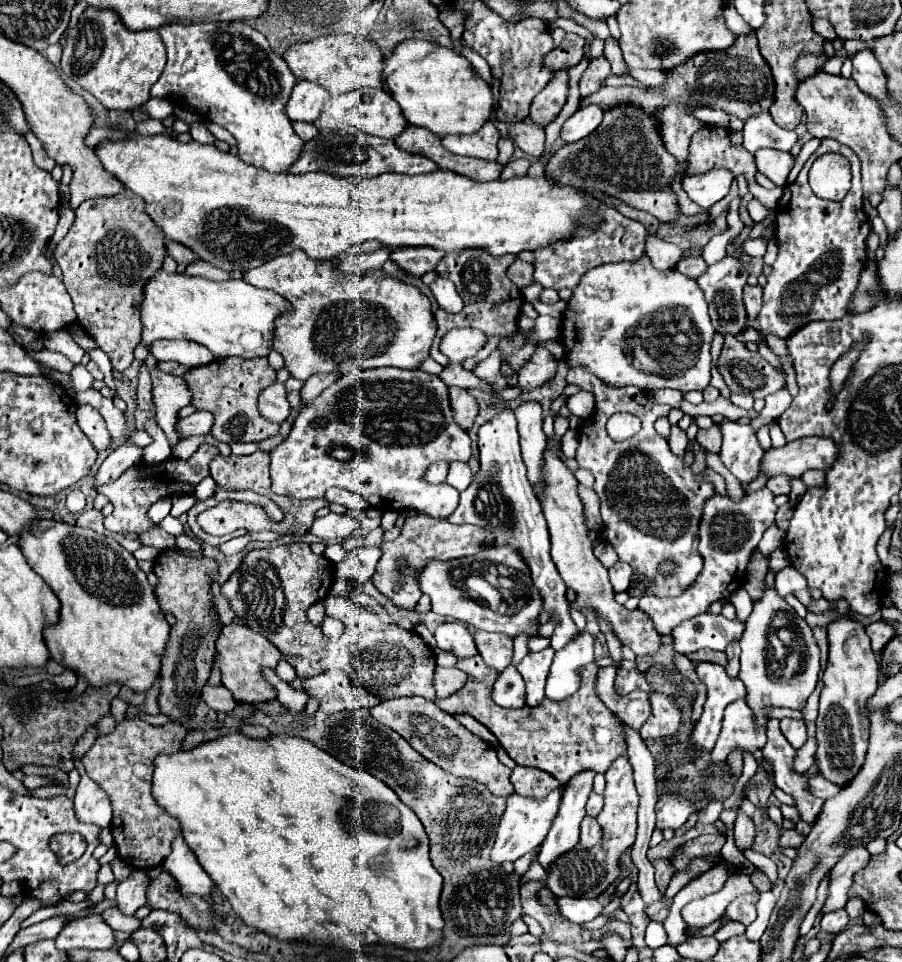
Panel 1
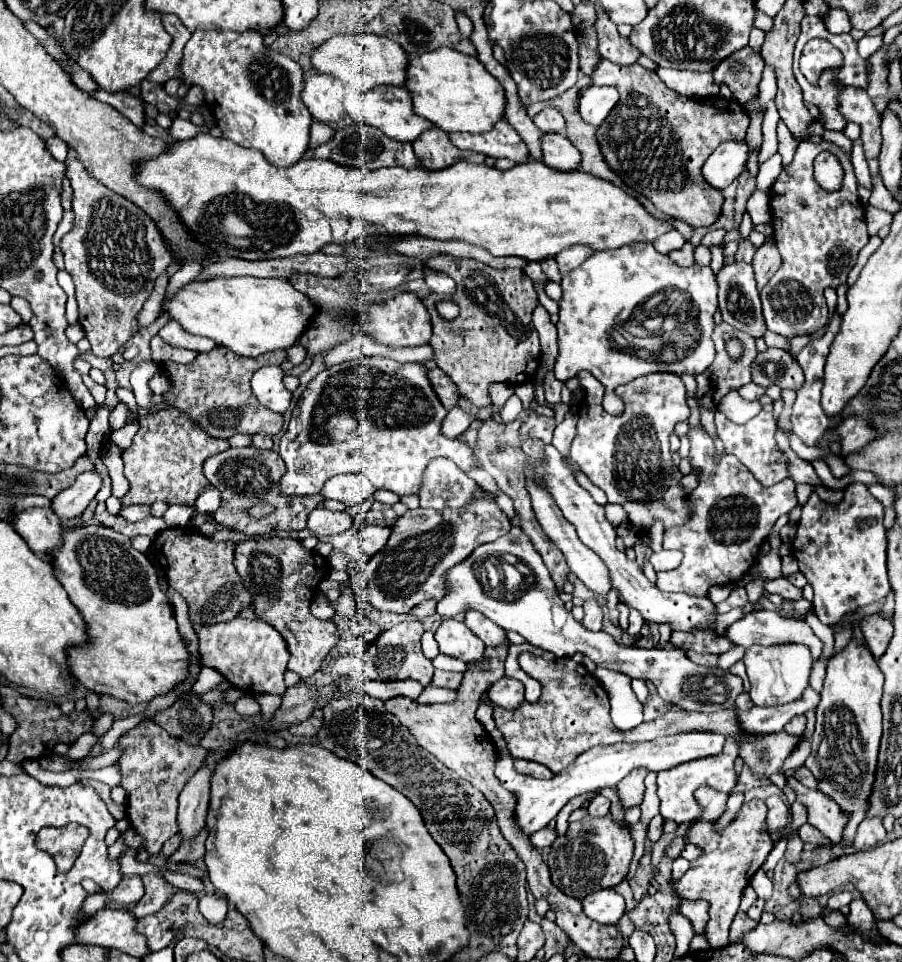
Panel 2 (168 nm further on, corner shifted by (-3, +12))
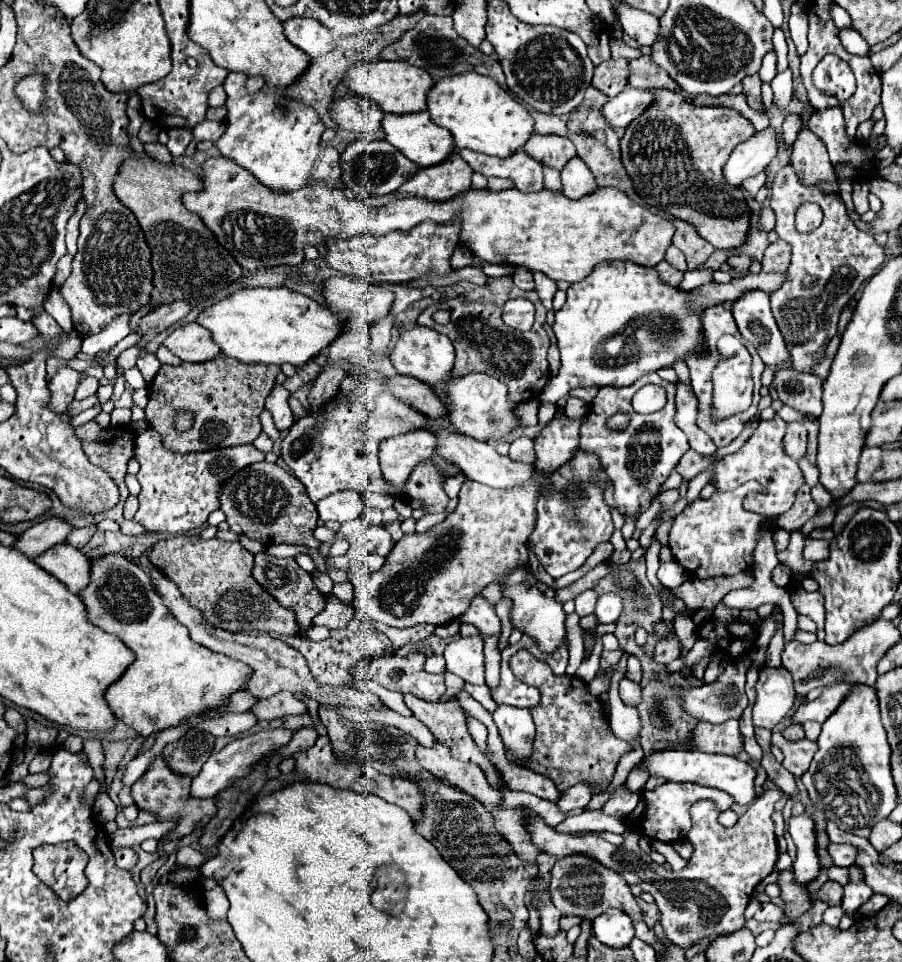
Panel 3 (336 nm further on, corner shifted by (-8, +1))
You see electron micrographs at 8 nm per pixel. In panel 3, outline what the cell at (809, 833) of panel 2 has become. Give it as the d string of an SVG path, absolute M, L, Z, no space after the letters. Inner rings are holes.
M831 843L829 845L829 853L831 853L831 857L833 857L837 867L851 867L851 865L855 865L857 847L853 847L853 845L847 845L847 843L845 845L835 845L835 843Z

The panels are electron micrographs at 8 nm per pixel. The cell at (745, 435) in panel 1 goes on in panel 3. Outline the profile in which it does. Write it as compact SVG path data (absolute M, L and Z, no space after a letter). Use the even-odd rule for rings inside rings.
M775 415L771 421L761 421L757 431L753 433L753 437L737 453L727 455L723 459L723 465L715 467L713 479L711 479L715 483L715 489L717 491L729 491L729 489L743 485L749 479L757 479L767 489L767 493L755 495L755 499L747 497L743 501L743 507L747 511L759 513L763 517L777 517L777 515L789 511L793 501L795 501L795 493L803 487L805 479L803 479L803 473L801 473L797 461L793 461L783 449L785 427L787 427L787 423L779 415Z

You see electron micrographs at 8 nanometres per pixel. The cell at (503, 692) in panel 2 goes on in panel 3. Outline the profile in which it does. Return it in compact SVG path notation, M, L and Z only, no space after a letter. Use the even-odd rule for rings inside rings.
M499 705L493 713L493 719L499 727L505 749L513 755L513 761L527 767L527 763L531 761L535 737L535 723L531 719L531 713L527 709Z

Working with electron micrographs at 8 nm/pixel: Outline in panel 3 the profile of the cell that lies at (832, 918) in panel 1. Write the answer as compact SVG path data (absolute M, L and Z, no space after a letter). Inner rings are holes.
M859 881L859 883L851 883L845 887L845 897L843 897L843 909L851 915L853 911L857 911L869 897L873 895L871 887L865 883L865 881Z

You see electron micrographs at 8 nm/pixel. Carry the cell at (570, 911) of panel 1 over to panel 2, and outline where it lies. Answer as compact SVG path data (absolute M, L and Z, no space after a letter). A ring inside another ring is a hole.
M604 888L582 898L582 908L590 920L596 920L600 924L616 924L626 910L624 898L612 888Z

